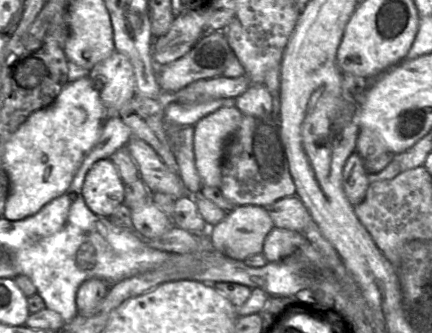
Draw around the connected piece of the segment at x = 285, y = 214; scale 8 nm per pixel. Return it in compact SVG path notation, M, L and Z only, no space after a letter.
M299 197L281 198L265 207L274 226L303 233L311 222L311 216Z

